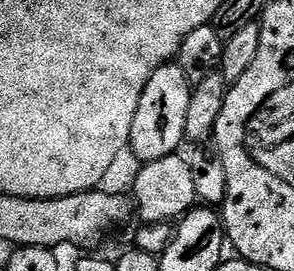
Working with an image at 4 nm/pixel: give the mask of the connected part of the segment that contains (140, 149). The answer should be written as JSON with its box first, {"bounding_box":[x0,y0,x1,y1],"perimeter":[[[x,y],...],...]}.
{"bounding_box":[129,64,192,163],"perimeter":[[[167,64],[152,72],[144,96],[140,96],[140,108],[136,108],[136,120],[132,120],[129,149],[139,158],[139,163],[155,162],[175,153],[186,138],[184,120],[188,117],[188,100],[192,83],[177,64]]]}

